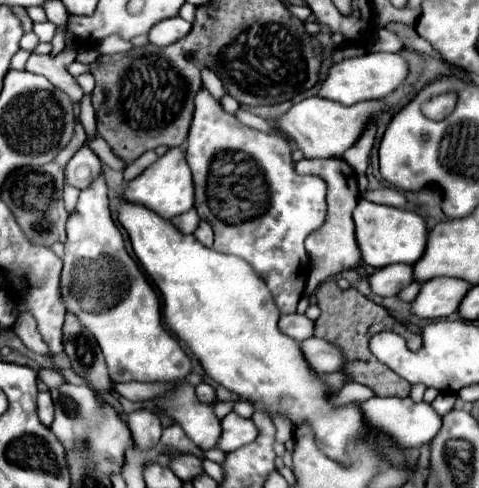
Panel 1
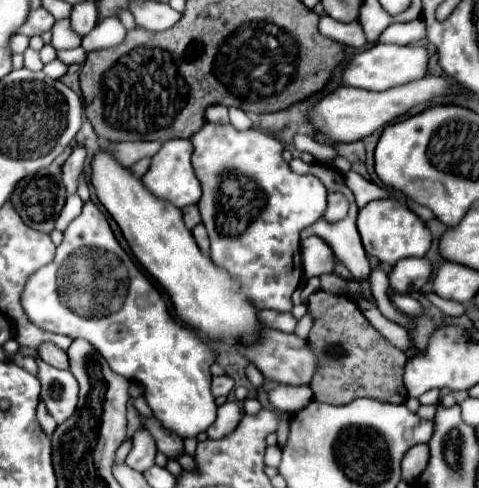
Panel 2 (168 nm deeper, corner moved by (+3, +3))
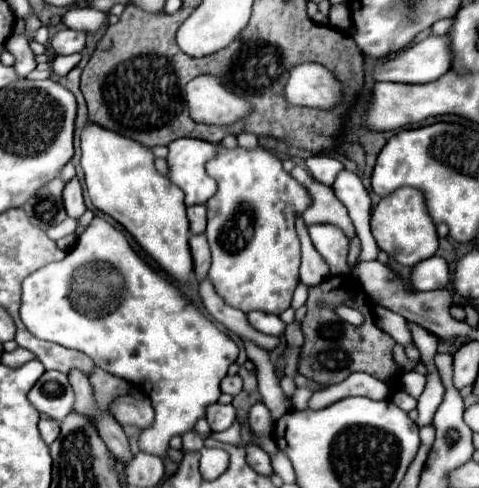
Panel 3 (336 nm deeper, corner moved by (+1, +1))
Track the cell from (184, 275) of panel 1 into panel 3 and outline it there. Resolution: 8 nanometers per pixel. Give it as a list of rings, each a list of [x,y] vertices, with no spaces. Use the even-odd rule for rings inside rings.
[[[86,123],[80,135],[80,149],[84,181],[92,205],[124,225],[166,273],[178,281],[192,281],[194,273],[190,263],[190,229],[184,193],[156,171],[150,147],[96,123]]]

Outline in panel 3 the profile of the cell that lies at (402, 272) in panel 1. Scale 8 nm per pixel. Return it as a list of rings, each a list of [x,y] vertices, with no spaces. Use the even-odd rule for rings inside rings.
[[[430,257],[412,269],[410,283],[416,291],[444,289],[450,283],[450,267],[442,257]]]

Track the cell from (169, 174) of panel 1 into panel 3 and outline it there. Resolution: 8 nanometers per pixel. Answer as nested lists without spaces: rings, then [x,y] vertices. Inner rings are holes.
[[[176,139],[168,145],[168,179],[186,193],[186,205],[206,203],[216,193],[216,181],[206,175],[206,163],[216,157],[216,143]]]

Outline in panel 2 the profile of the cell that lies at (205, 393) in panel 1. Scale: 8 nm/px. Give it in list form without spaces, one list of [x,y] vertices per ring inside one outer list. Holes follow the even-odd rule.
[[[222,375],[222,377],[214,377],[212,379],[212,395],[218,397],[218,395],[228,395],[234,387],[234,381],[228,377],[228,375]]]

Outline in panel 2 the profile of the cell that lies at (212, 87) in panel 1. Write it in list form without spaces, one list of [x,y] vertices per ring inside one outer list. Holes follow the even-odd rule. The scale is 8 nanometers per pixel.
[[[210,105],[206,109],[206,119],[212,123],[228,123],[228,109],[224,105]]]

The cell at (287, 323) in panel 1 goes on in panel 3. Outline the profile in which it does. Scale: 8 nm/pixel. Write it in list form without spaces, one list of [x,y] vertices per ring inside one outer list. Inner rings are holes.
[[[250,311],[246,317],[248,317],[248,323],[250,323],[256,331],[260,331],[260,333],[264,333],[264,335],[280,335],[280,333],[284,333],[284,329],[286,329],[286,325],[284,325],[276,315],[270,315],[270,313]]]

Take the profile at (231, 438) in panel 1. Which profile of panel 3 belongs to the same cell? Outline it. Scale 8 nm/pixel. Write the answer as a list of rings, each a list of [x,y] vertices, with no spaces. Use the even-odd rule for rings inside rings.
[[[212,403],[206,409],[206,421],[212,431],[226,431],[236,421],[236,409],[234,409],[234,405]]]

